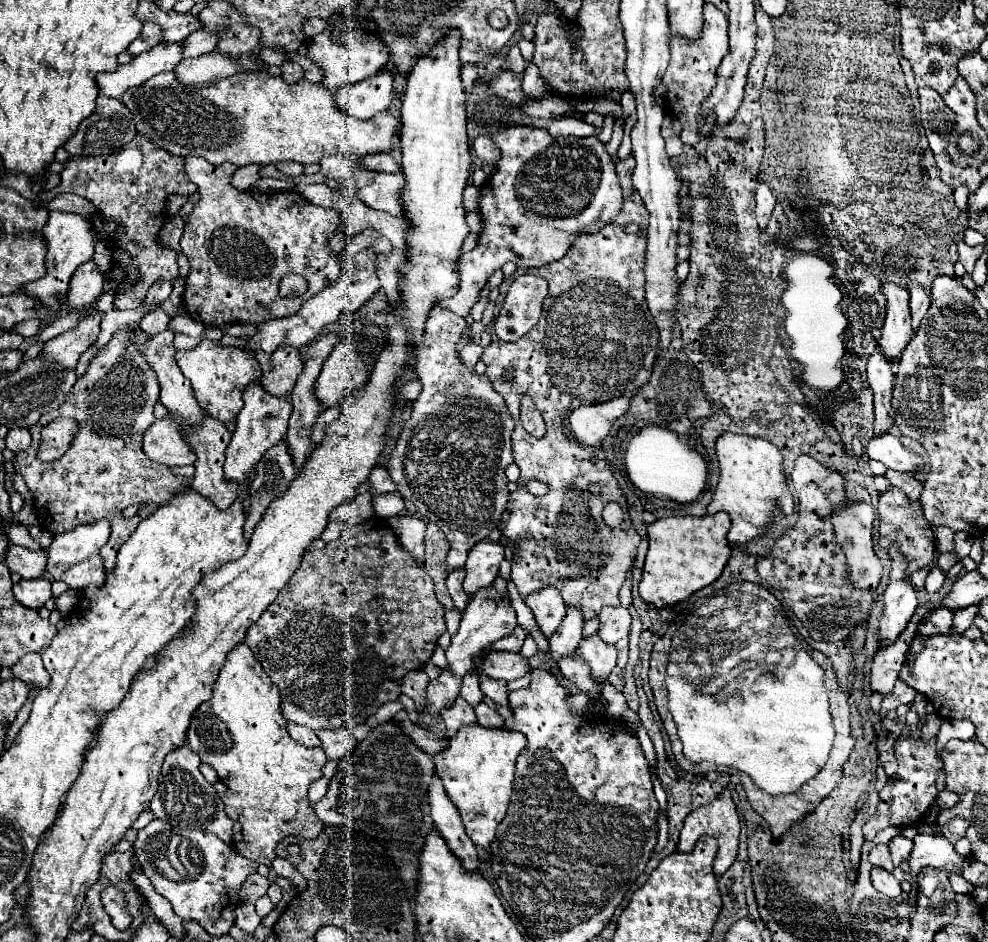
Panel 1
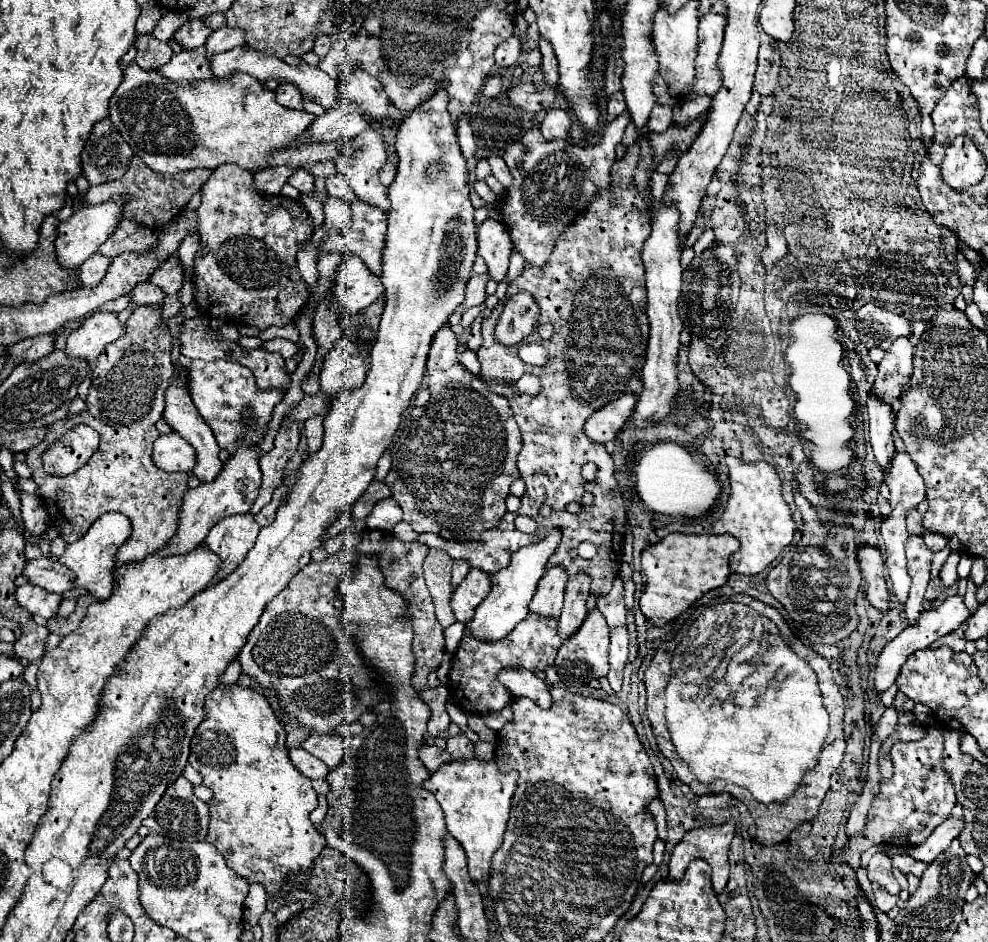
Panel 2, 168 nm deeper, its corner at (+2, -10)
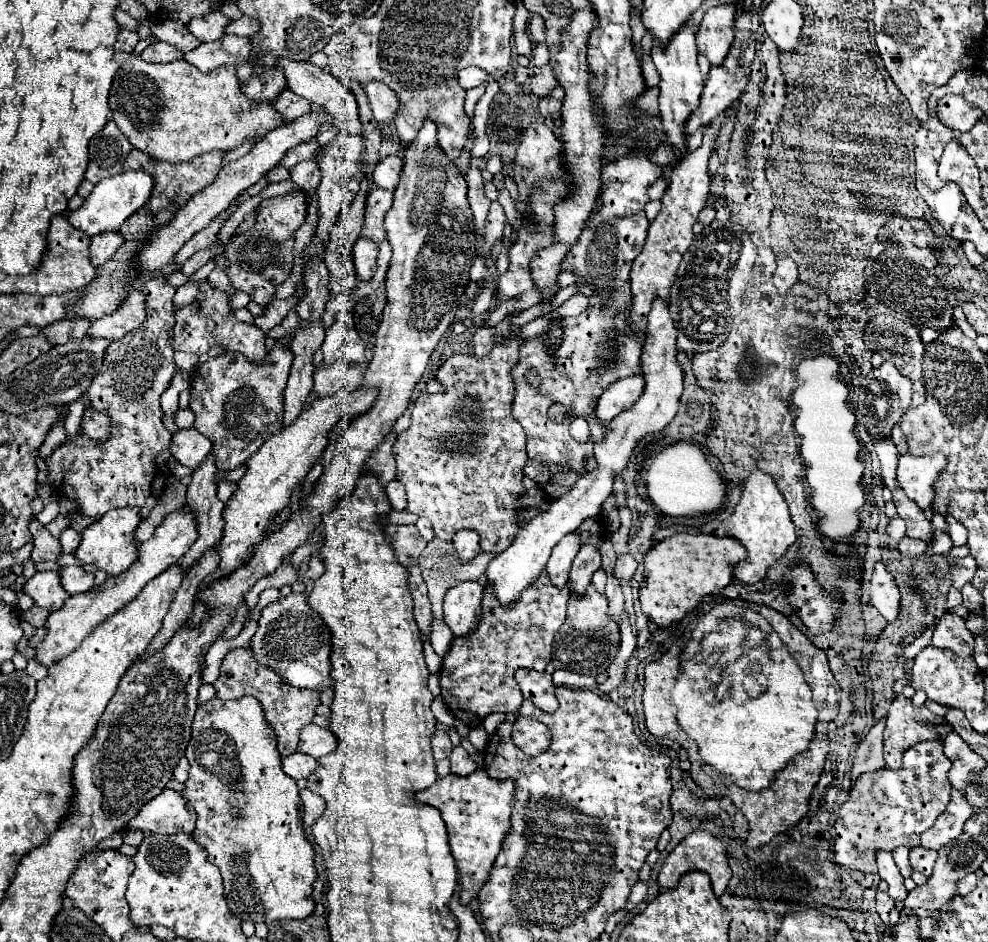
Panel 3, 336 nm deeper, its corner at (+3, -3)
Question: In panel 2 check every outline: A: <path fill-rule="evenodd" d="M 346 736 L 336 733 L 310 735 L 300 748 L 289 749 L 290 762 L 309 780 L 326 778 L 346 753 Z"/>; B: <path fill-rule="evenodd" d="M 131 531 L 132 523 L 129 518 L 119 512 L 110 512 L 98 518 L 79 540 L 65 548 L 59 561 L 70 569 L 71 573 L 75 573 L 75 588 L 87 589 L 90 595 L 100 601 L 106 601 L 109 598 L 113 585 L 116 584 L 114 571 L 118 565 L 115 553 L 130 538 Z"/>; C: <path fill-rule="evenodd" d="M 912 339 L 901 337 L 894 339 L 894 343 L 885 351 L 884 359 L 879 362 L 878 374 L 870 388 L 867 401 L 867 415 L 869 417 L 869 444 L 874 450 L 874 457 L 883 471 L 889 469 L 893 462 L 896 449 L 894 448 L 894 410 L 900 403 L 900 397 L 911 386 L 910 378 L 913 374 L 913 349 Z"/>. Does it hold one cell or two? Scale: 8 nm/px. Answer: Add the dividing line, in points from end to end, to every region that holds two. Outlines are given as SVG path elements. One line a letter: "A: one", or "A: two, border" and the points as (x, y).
A: two, border (300, 747), (303, 747), (311, 755), (317, 757), (329, 769)
B: one
C: two, border (870, 393), (873, 393), (894, 408)

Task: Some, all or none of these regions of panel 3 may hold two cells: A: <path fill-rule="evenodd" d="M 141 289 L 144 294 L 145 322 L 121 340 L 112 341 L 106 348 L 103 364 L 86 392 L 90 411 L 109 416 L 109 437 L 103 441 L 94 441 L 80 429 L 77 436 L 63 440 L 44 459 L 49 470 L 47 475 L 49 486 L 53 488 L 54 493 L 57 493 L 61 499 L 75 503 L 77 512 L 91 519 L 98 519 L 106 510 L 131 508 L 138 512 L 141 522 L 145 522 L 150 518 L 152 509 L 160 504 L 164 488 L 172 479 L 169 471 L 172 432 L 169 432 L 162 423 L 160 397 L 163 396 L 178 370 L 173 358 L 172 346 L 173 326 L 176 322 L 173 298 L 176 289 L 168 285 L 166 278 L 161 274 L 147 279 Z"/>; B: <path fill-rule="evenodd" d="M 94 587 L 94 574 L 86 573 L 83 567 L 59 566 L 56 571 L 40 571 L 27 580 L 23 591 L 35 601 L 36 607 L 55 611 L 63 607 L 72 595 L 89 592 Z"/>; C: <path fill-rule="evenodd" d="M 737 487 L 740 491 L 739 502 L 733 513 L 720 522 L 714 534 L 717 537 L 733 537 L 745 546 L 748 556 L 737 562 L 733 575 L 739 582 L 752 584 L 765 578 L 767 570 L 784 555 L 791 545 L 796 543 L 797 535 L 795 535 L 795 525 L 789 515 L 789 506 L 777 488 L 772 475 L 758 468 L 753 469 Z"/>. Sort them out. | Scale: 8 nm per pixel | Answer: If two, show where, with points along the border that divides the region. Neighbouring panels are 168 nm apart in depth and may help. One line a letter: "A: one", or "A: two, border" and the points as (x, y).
A: one
B: two, border (58, 570), (57, 575), (60, 584), (70, 595)
C: one

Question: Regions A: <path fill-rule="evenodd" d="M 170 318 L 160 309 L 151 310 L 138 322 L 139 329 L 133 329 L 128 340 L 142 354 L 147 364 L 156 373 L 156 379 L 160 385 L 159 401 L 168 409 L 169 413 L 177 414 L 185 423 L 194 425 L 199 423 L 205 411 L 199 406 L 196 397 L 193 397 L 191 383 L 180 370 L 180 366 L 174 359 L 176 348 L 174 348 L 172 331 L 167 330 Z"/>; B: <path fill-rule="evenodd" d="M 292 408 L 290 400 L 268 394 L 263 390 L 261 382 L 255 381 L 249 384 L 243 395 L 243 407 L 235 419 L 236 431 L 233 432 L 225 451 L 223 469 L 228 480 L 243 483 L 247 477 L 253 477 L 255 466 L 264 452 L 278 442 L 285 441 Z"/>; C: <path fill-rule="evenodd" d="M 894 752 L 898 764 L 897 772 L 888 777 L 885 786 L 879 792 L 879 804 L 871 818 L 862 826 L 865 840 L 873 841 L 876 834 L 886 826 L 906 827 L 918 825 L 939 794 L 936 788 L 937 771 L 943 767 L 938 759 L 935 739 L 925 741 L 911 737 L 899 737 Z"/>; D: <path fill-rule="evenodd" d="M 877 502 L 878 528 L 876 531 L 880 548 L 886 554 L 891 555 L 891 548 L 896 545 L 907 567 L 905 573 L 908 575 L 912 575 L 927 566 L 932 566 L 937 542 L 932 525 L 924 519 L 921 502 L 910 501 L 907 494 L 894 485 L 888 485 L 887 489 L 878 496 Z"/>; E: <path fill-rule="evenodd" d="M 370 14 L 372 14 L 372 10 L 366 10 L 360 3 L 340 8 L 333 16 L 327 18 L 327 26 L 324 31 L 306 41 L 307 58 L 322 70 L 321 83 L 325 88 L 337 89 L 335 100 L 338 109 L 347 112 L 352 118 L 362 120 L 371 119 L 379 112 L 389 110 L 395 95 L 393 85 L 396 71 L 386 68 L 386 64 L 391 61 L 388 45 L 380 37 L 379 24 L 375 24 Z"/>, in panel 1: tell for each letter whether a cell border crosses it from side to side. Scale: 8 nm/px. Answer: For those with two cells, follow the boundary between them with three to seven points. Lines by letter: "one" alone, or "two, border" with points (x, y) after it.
A: two, border (139, 329), (150, 335), (159, 333), (164, 329), (166, 330)
B: one
C: one
D: one
E: two, border (385, 67), (381, 67), (359, 81), (342, 85), (337, 89)

